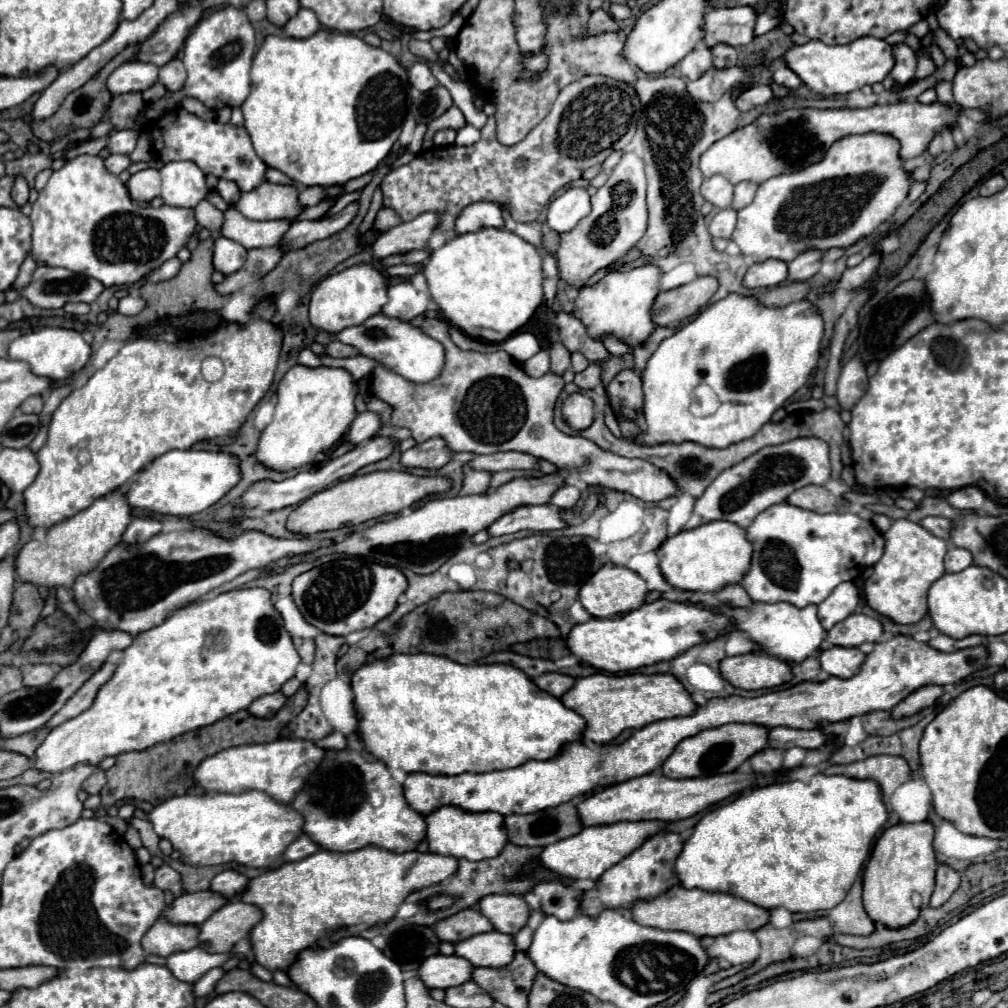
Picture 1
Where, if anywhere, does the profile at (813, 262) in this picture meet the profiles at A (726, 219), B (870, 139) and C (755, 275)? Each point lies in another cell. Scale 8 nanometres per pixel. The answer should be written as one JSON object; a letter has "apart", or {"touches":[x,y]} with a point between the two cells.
{"A":"apart","B":{"touches":[805,251]},"C":{"touches":[787,272]}}

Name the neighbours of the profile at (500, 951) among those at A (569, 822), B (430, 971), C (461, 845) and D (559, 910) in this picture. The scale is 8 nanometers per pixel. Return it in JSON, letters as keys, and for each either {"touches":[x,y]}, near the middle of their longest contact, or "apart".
{"A":"apart","B":{"touches":[465,959]},"C":"apart","D":"apart"}

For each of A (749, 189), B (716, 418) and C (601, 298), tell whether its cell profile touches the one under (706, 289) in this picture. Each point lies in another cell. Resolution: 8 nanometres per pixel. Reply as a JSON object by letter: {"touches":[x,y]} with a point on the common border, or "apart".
{"A":"apart","B":{"touches":[693,316]},"C":{"touches":[650,309]}}

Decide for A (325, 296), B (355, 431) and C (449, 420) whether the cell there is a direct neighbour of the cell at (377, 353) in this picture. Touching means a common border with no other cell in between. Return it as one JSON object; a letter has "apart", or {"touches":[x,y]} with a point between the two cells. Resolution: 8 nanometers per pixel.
{"A":{"touches":[359,324]},"B":"apart","C":{"touches":[416,381]}}

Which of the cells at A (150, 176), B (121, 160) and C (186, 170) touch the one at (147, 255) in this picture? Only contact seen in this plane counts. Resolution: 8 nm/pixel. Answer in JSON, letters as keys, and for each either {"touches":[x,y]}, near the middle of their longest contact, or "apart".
{"A":{"touches":[131,197]},"B":{"touches":[107,169]},"C":{"touches":[178,207]}}

